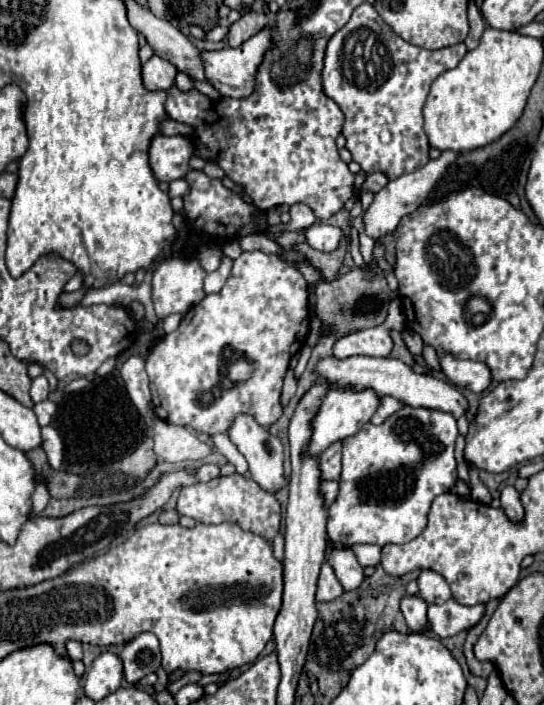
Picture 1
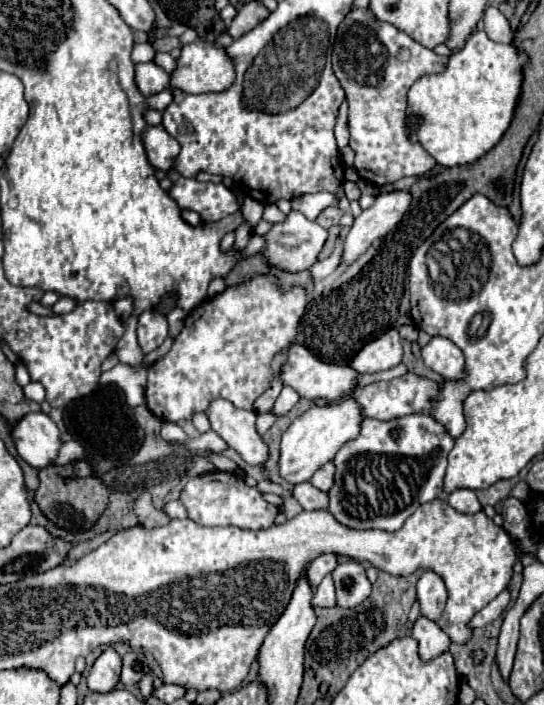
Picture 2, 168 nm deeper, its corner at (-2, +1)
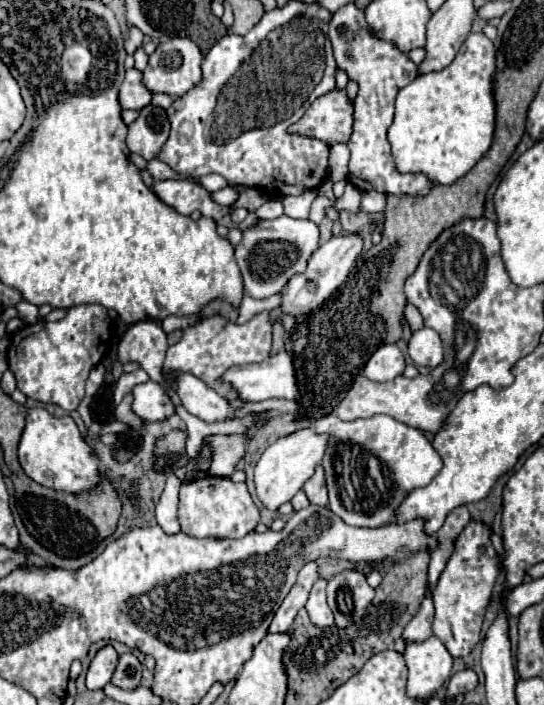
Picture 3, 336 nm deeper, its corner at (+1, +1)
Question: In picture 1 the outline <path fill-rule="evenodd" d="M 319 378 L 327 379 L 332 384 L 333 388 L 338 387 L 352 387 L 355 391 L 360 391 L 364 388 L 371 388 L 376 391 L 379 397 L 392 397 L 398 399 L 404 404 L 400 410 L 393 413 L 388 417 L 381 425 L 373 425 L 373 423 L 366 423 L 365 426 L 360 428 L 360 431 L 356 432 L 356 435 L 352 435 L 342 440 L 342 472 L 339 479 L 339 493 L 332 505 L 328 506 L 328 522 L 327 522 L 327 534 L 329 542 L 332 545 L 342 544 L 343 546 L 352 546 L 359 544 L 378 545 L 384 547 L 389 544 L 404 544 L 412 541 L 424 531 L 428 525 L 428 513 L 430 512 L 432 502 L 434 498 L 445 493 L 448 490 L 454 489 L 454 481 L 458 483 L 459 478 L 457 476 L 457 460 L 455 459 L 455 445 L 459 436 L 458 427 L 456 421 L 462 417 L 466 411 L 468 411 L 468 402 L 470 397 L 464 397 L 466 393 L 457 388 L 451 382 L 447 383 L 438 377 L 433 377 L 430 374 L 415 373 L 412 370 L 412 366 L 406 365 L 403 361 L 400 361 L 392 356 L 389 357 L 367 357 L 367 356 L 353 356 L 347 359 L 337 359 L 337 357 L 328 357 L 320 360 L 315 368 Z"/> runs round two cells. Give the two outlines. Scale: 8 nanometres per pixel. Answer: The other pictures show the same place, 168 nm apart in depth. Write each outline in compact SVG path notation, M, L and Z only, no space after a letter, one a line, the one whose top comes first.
M353 356L347 359L328 357L320 360L315 368L319 378L327 379L333 388L352 387L355 391L371 388L379 397L392 397L398 399L404 405L414 408L436 409L452 413L458 420L468 411L470 397L464 397L466 393L457 388L451 382L447 383L430 374L415 373L412 366L406 365L392 356L389 357L367 357Z
M404 405L400 410L393 413L381 425L373 425L373 423L366 423L365 426L352 435L342 440L342 472L339 479L339 493L332 505L328 506L328 522L327 534L329 542L332 545L342 544L343 546L352 546L359 544L378 545L384 547L389 544L404 544L412 541L424 531L428 525L428 513L430 512L434 498L445 493L448 490L454 489L454 481L458 483L457 476L457 460L455 459L455 445L459 436L458 427L456 426L456 419L452 413L445 411L438 411L436 409L414 408L409 405Z

